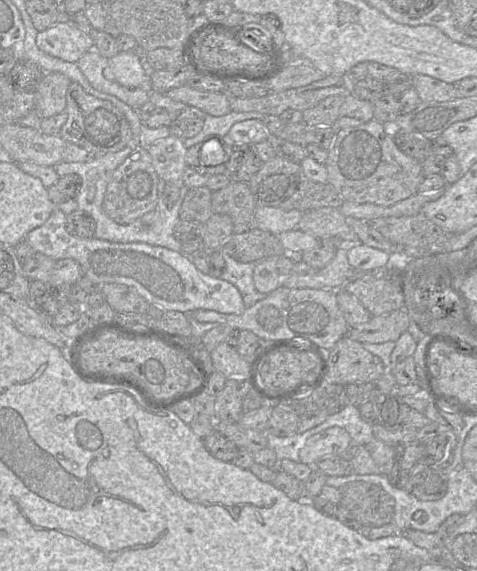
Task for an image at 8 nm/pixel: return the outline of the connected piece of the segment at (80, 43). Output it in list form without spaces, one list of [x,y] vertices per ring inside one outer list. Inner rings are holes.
[[[61,19],[48,29],[38,32],[36,44],[40,50],[53,57],[77,63],[86,52],[94,49],[94,36],[81,31],[74,24],[70,24],[68,20]]]

